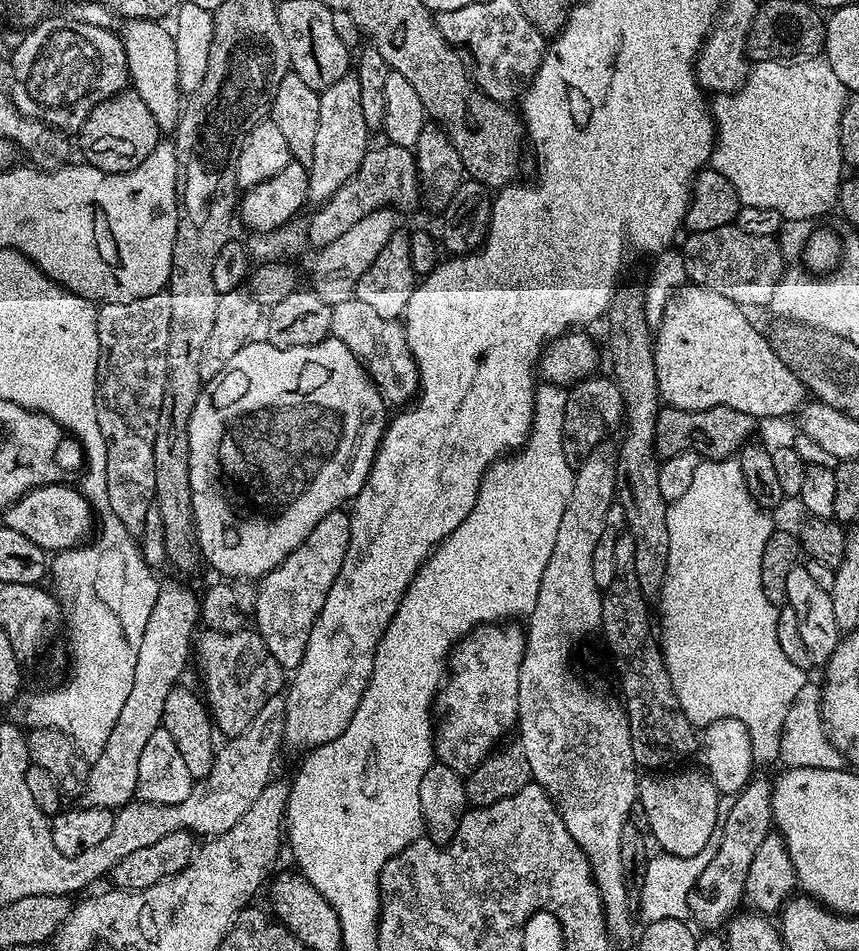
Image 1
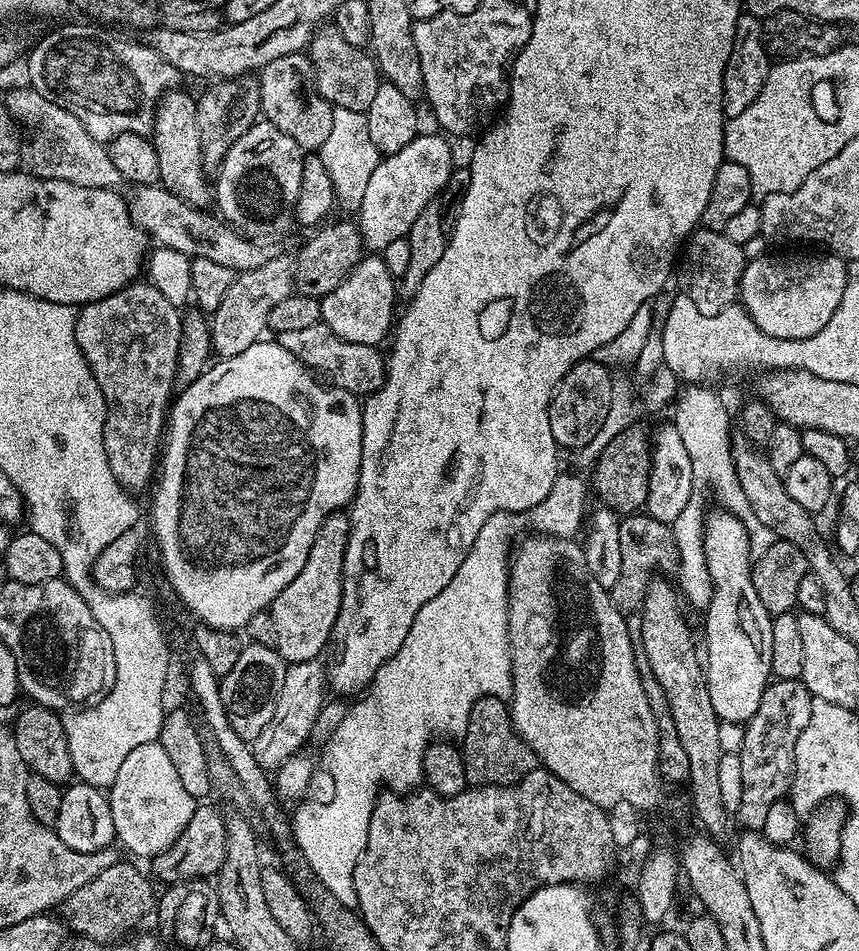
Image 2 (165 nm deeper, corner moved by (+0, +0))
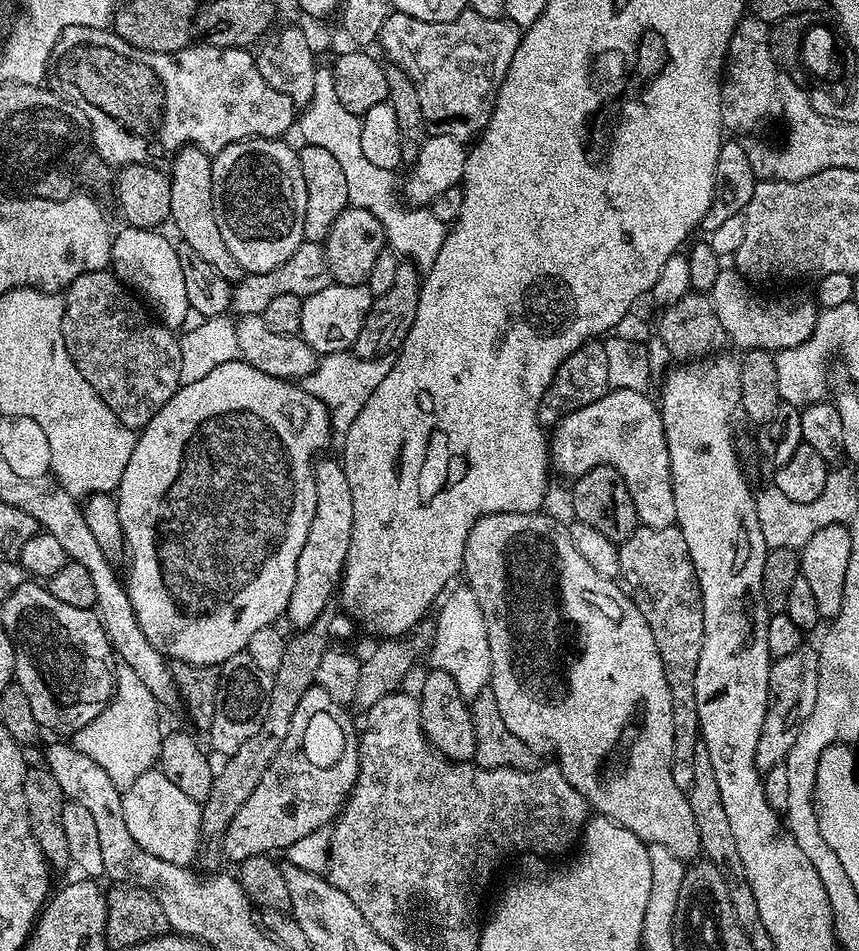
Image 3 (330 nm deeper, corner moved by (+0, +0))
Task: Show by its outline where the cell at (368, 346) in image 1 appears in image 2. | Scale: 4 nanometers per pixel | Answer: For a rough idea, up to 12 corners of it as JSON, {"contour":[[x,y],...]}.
{"contour":[[323,322],[278,343],[329,385],[367,398],[384,385],[385,353]]}

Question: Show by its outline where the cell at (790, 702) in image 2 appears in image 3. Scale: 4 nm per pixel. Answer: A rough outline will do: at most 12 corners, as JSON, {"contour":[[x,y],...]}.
{"contour":[[822,656],[772,661],[754,762],[785,763],[814,709]]}

